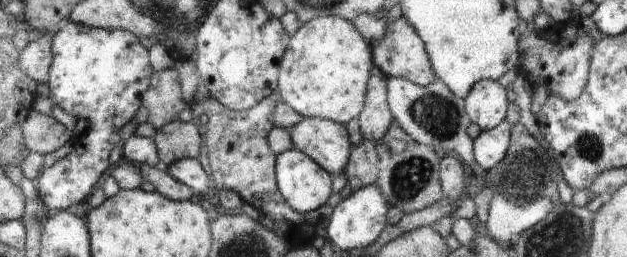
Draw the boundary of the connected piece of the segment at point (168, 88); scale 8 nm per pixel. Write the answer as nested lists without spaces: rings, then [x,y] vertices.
[[[173,67],[154,70],[152,85],[145,95],[144,105],[134,120],[139,125],[150,123],[159,130],[167,123],[178,120],[178,115],[190,106],[182,95],[181,79],[177,71]]]

